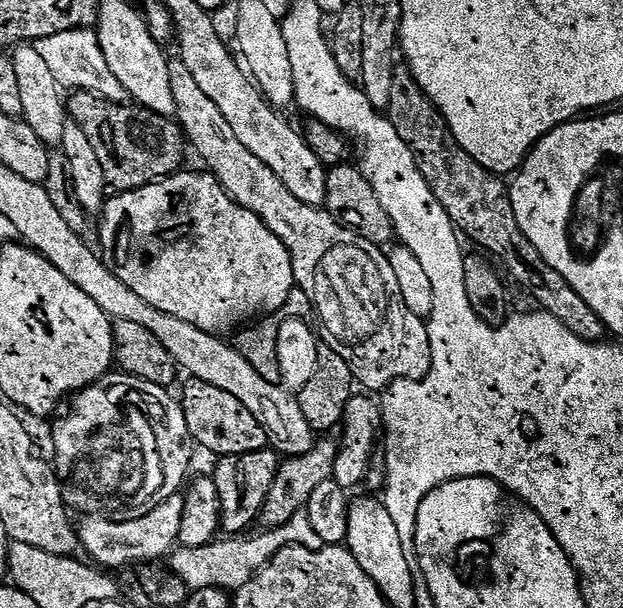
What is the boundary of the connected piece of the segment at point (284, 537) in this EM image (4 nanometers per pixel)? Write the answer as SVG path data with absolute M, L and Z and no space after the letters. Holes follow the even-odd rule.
M307 512L294 515L294 519L290 519L290 523L282 527L259 532L253 532L251 535L232 535L224 539L228 541L217 539L209 545L193 549L177 548L171 554L170 568L185 580L192 591L198 589L235 591L241 589L246 583L250 583L250 579L255 577L261 569L272 564L274 557L286 547L301 545L310 551L319 551L325 546L324 541L318 539L318 531L314 531ZM252 535L253 537L248 537Z

